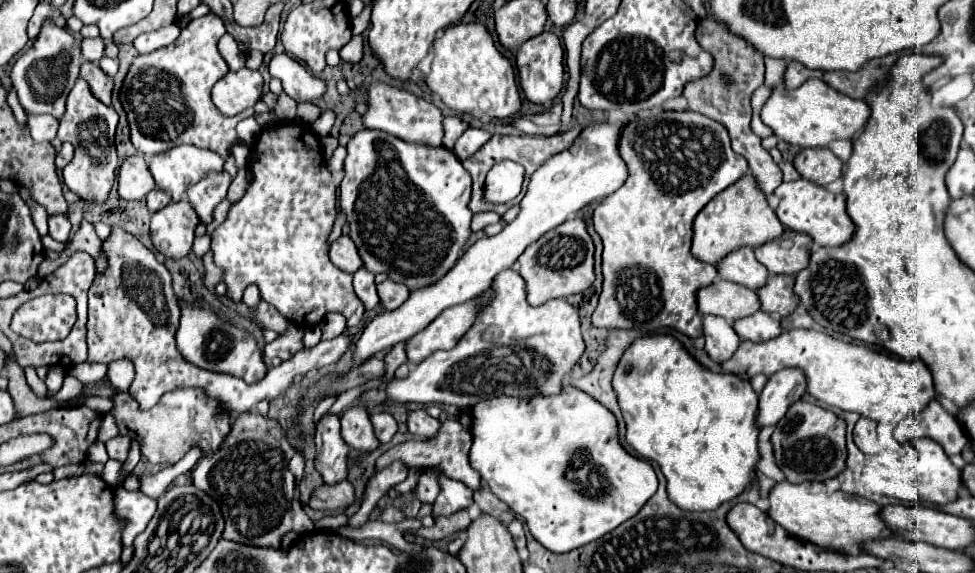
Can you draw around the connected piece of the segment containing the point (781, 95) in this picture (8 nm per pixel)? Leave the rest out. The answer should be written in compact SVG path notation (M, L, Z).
M810 79L798 89L774 89L766 105L762 107L762 121L776 137L798 147L826 147L836 139L854 139L856 133L866 125L870 109L862 99L850 99L842 93L832 91L820 79Z

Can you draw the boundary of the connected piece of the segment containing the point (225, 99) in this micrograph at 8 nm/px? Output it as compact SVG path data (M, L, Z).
M248 67L230 71L212 87L212 101L222 115L238 115L262 97L262 75Z

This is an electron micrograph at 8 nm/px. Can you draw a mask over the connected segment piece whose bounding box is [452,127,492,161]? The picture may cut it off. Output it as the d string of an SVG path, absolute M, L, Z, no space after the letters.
M468 129L468 131L464 131L464 135L456 141L456 145L454 145L454 155L460 159L460 161L464 161L464 159L468 159L476 149L480 149L488 139L490 139L492 135L488 133L488 131L482 131L482 129Z

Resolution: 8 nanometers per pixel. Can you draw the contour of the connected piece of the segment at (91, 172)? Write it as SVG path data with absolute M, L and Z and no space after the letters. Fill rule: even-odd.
M78 79L68 95L66 113L60 119L58 139L70 141L76 147L76 155L70 161L70 165L64 167L62 177L64 185L84 201L104 203L116 181L116 169L118 169L116 147L114 147L116 125L118 125L118 113L112 107L104 105L102 101L96 101L92 91L88 89L88 83L84 79Z

